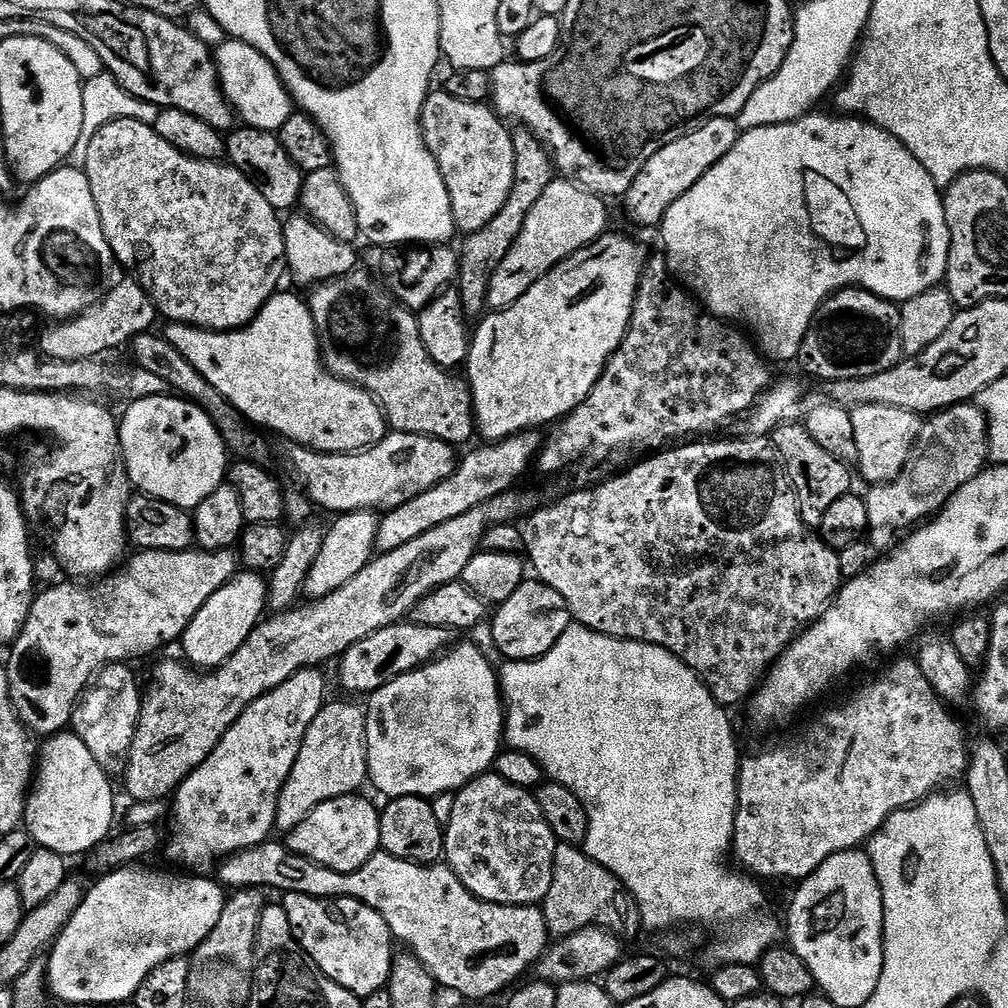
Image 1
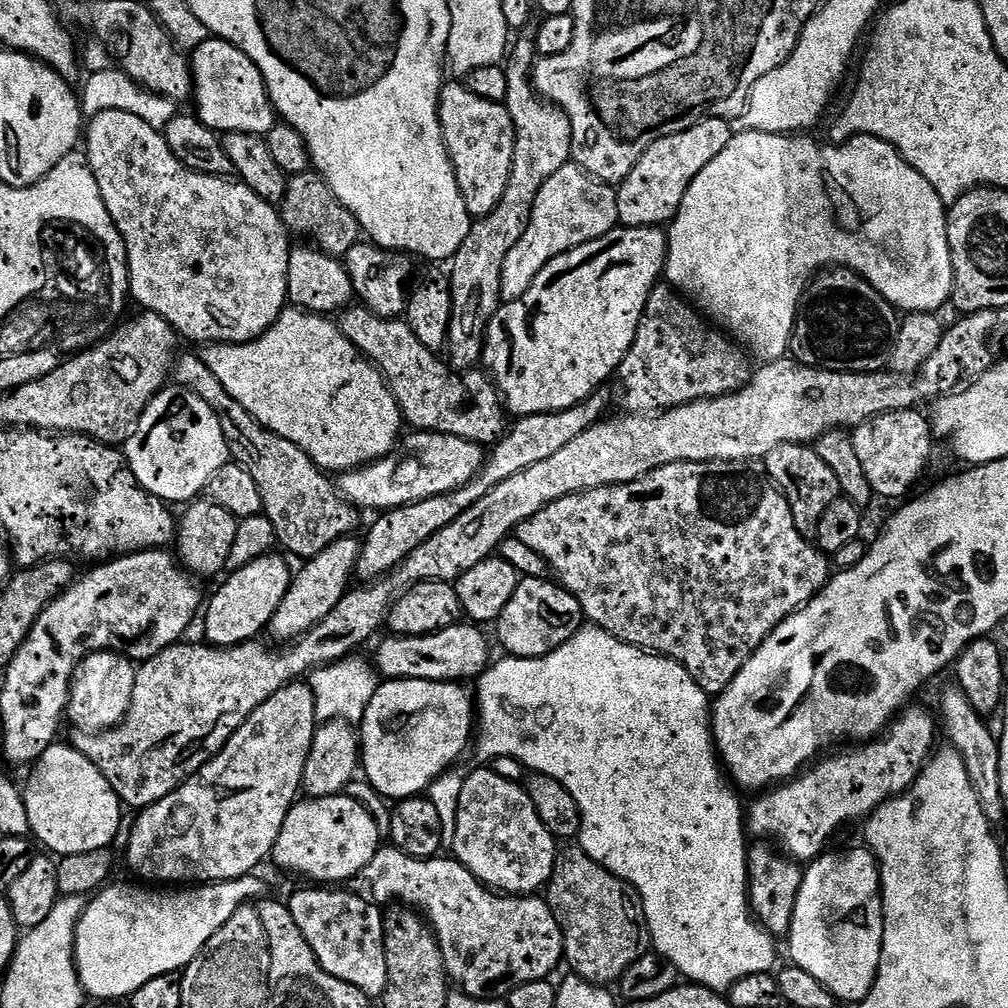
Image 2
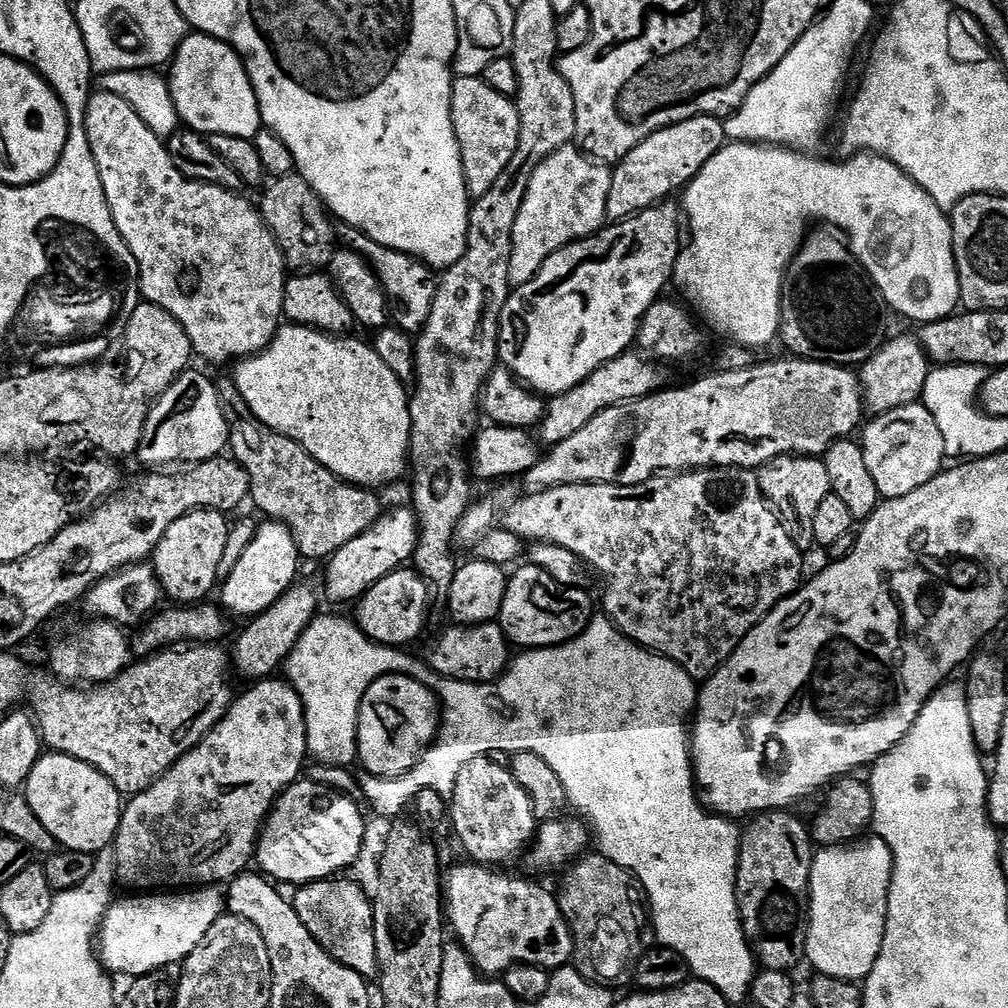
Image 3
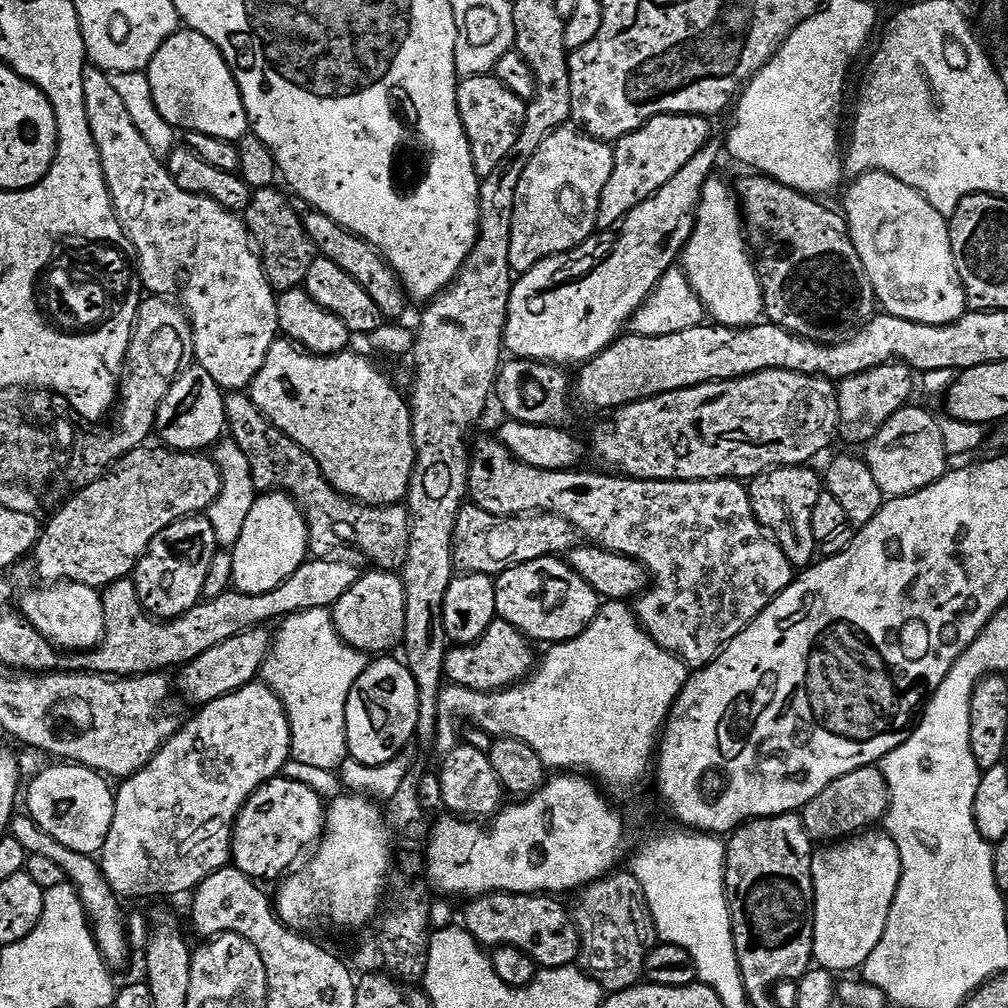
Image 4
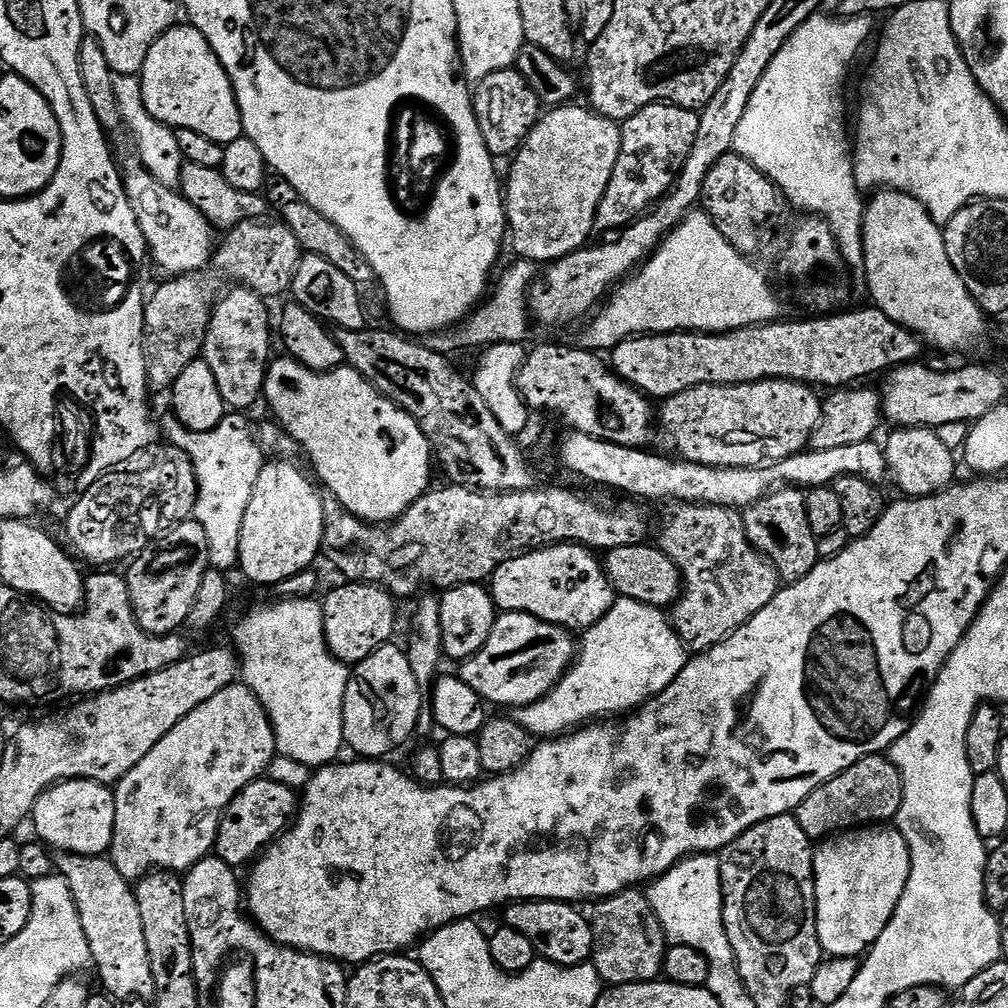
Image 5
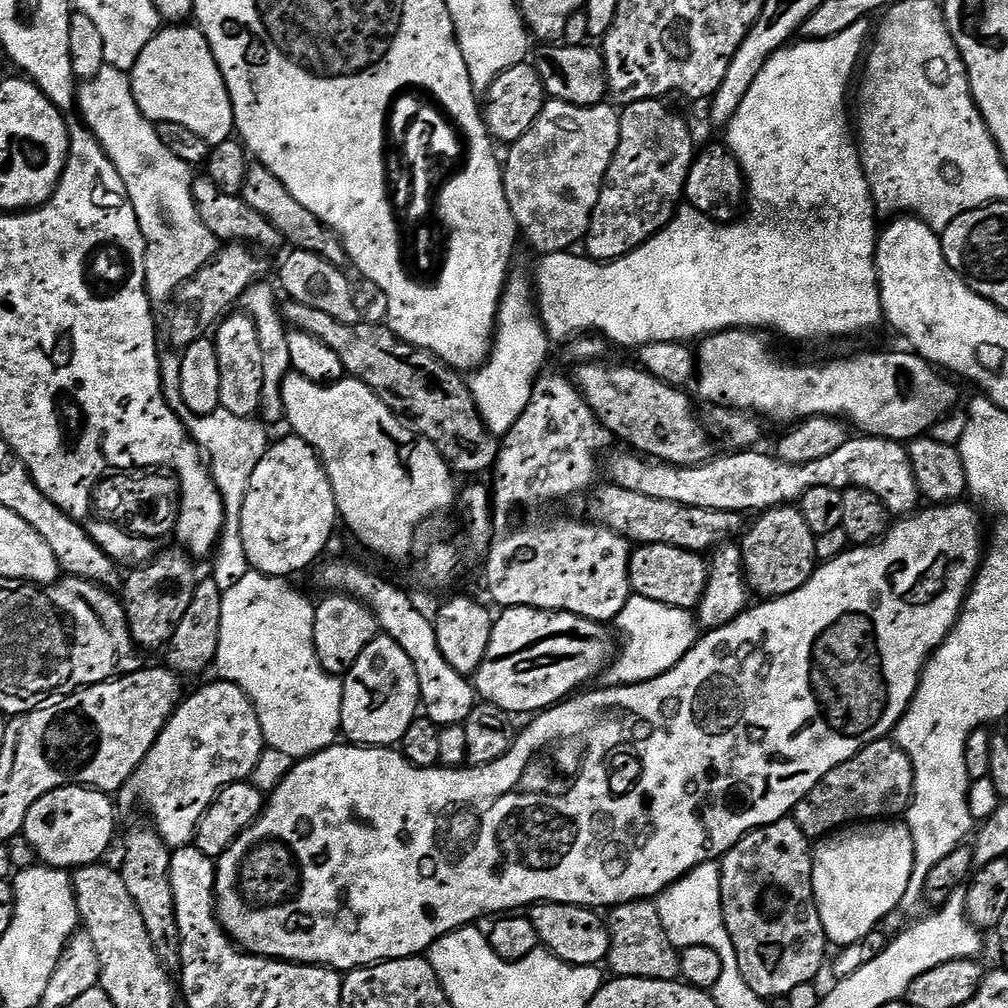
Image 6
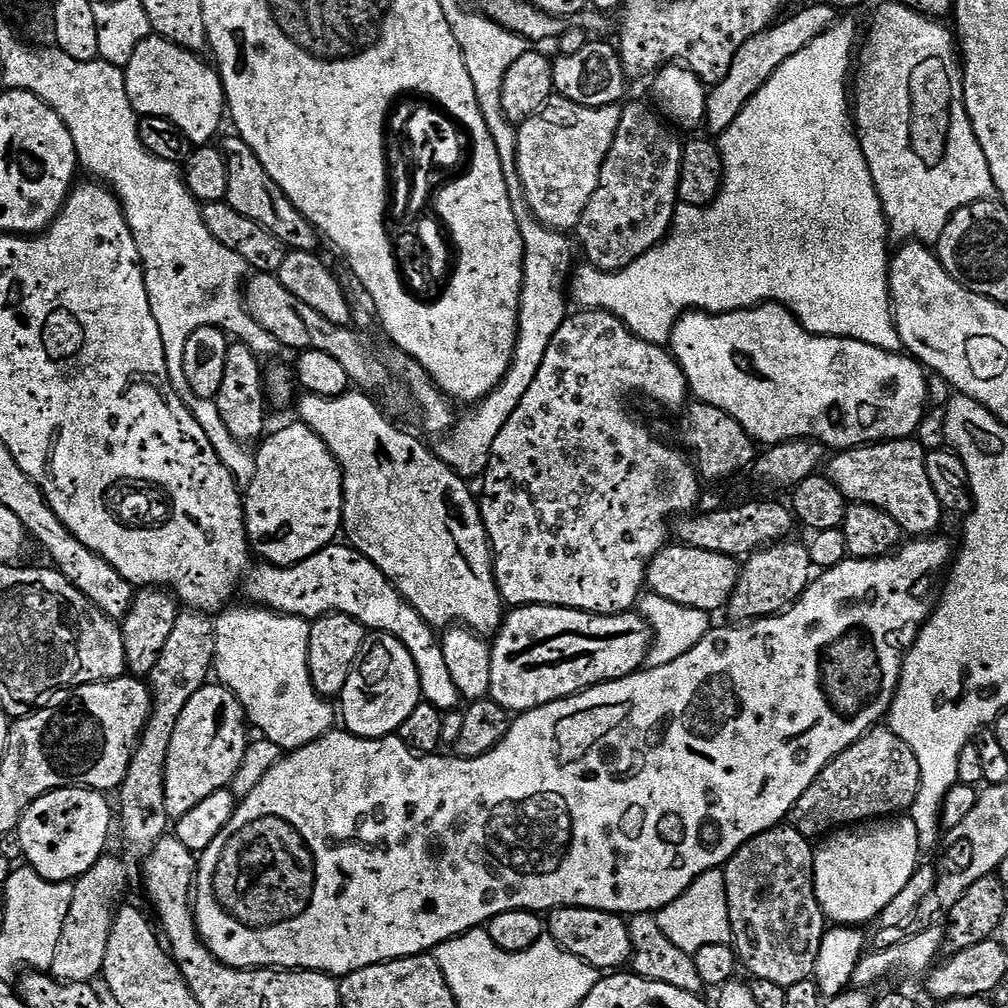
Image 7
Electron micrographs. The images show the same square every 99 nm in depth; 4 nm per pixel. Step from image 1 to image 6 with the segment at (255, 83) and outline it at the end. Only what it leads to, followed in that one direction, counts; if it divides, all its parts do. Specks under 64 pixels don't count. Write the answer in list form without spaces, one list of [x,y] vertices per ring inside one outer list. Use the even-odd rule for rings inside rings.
[[[164,26],[150,42],[146,50],[134,62],[130,73],[134,102],[147,120],[159,126],[166,122],[178,122],[186,130],[194,130],[209,146],[233,139],[236,132],[234,106],[222,70],[210,50],[210,42],[201,34],[199,27]]]

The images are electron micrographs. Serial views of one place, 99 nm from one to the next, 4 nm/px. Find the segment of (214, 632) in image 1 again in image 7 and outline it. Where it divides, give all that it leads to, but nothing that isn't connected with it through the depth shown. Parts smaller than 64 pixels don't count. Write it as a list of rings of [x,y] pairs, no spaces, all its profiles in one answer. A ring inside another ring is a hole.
[[[293,422],[285,428],[280,428],[276,433],[265,435],[260,449],[255,449],[256,457],[256,473],[254,478],[246,486],[244,497],[244,525],[248,531],[248,542],[253,553],[260,555],[259,559],[265,564],[274,564],[277,566],[287,566],[297,564],[306,558],[310,558],[318,550],[327,548],[329,544],[337,539],[338,533],[341,531],[344,522],[344,475],[340,473],[340,464],[334,458],[334,454],[326,446],[326,442],[322,442],[322,438],[318,438],[318,434],[314,434],[314,430],[310,430],[304,424]]]

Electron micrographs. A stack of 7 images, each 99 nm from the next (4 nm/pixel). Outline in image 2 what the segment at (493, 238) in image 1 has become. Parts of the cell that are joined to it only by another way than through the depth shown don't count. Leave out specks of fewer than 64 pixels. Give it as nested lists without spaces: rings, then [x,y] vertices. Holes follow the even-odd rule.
[[[531,35],[524,36],[520,41],[511,45],[506,56],[506,71],[508,85],[506,86],[506,98],[502,101],[508,109],[510,118],[514,122],[516,131],[516,145],[514,146],[514,158],[512,169],[508,175],[508,183],[499,193],[500,201],[489,211],[487,216],[479,217],[468,230],[468,235],[455,249],[452,260],[452,272],[450,271],[450,285],[452,291],[452,312],[448,315],[448,331],[446,333],[447,359],[474,360],[476,362],[484,354],[484,338],[488,334],[488,323],[492,321],[492,315],[502,303],[500,294],[500,275],[506,254],[514,246],[514,242],[520,240],[524,232],[524,226],[528,220],[528,214],[532,209],[534,198],[538,190],[543,186],[544,180],[554,174],[563,164],[569,163],[572,154],[572,127],[570,118],[565,112],[557,108],[551,100],[541,98],[535,86],[532,85],[532,69],[537,61],[536,41]]]

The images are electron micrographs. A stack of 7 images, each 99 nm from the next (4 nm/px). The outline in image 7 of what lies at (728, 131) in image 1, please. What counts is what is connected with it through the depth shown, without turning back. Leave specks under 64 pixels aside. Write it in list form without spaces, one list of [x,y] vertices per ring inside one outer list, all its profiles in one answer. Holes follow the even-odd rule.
[[[627,104],[620,108],[620,121],[614,142],[610,146],[610,154],[606,154],[606,162],[602,162],[594,194],[588,199],[586,210],[574,229],[579,251],[581,248],[588,259],[585,261],[604,272],[622,270],[642,258],[642,254],[646,254],[657,244],[663,244],[672,230],[672,219],[676,216],[678,203],[676,191],[682,162],[681,137],[676,137],[676,132],[648,104]]]

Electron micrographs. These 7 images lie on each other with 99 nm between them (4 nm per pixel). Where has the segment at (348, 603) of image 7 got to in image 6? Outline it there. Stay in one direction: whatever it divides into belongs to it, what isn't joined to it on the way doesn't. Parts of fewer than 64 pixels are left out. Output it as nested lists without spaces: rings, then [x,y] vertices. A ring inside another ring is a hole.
[[[328,564],[324,568],[324,584],[336,594],[353,596],[355,600],[366,605],[376,616],[380,624],[380,632],[389,636],[414,662],[414,674],[418,674],[420,687],[420,703],[427,719],[433,720],[441,728],[449,728],[455,724],[464,724],[470,718],[470,710],[478,703],[478,693],[469,677],[458,674],[446,658],[442,658],[442,650],[438,650],[438,634],[435,623],[399,588],[382,577],[372,577],[364,568],[356,564]]]

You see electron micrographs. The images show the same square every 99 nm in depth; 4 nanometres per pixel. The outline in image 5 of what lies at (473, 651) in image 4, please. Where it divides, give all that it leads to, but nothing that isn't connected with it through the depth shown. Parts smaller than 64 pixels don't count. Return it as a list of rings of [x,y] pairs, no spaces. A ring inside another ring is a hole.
[[[500,612],[490,630],[490,638],[486,638],[486,646],[482,646],[478,654],[459,665],[459,679],[464,680],[466,686],[470,686],[470,690],[474,690],[489,705],[501,704],[504,708],[522,709],[551,692],[565,672],[572,667],[578,655],[578,644],[575,639],[572,641],[572,636],[569,629],[539,620],[525,612]]]

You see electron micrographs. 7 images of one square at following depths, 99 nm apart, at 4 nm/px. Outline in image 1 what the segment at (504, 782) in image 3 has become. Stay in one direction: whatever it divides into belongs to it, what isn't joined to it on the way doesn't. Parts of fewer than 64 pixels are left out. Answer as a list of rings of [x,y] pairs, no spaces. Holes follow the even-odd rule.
[[[485,774],[478,778],[474,778],[469,784],[452,796],[450,822],[444,829],[443,859],[446,861],[448,867],[454,870],[454,874],[458,874],[462,886],[466,886],[466,890],[470,894],[474,894],[480,900],[485,900],[491,904],[530,904],[536,906],[546,898],[546,894],[550,890],[552,871],[554,870],[554,854],[556,853],[557,843],[557,838],[550,830],[546,818],[542,818],[542,810],[538,806],[535,795],[533,795],[529,789],[520,788],[518,785],[512,785],[505,778],[502,778],[497,774]]]

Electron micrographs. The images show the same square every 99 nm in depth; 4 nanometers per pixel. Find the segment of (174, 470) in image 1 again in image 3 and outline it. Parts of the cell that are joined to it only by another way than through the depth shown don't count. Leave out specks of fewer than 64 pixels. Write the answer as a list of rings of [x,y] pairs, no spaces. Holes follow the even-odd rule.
[[[186,370],[152,405],[141,436],[138,459],[148,466],[191,466],[225,451],[230,440],[228,420],[216,388],[200,372]]]

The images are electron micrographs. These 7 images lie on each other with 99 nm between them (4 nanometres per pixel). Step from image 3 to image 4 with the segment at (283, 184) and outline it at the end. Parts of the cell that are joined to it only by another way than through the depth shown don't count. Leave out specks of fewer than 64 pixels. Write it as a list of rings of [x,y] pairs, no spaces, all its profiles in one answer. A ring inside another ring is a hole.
[[[279,187],[257,188],[252,193],[250,206],[245,208],[242,219],[257,241],[264,243],[262,259],[264,271],[277,293],[291,288],[301,287],[310,274],[310,266],[314,266],[318,255],[310,234],[306,234],[301,213],[279,192]]]

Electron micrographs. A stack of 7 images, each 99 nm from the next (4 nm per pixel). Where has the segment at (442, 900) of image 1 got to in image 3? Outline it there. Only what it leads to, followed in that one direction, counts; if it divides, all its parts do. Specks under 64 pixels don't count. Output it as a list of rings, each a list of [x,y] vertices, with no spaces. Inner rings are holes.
[[[463,862],[457,868],[447,869],[446,875],[442,880],[442,895],[446,905],[446,920],[450,925],[450,932],[452,932],[455,939],[458,941],[461,948],[466,950],[466,954],[472,960],[472,965],[476,967],[477,972],[483,974],[488,978],[500,978],[503,977],[504,971],[506,971],[511,964],[533,964],[539,968],[546,968],[549,970],[555,970],[563,968],[573,959],[572,954],[572,935],[568,929],[568,923],[566,918],[562,914],[562,910],[558,906],[555,895],[550,891],[547,892],[540,884],[535,884],[532,880],[511,880],[508,876],[499,876],[499,871],[493,870],[488,866],[481,866],[475,862]]]

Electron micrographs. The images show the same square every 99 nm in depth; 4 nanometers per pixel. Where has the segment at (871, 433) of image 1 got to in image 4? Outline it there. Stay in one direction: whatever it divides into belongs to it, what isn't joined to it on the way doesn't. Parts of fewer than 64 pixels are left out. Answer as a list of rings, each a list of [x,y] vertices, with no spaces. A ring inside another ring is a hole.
[[[906,406],[902,410],[898,410],[898,414],[894,414],[894,418],[890,418],[890,422],[886,422],[886,426],[882,426],[882,430],[878,430],[878,434],[866,445],[866,459],[870,466],[870,474],[874,474],[874,482],[878,482],[878,487],[888,498],[914,494],[918,490],[941,480],[944,473],[950,468],[946,442],[942,442],[940,420],[937,417],[932,417],[924,408],[912,407]]]

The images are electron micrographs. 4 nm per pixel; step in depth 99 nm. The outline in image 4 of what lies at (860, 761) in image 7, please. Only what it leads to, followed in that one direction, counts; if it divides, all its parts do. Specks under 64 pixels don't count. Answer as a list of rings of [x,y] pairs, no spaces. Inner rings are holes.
[[[869,766],[842,774],[822,794],[818,794],[802,810],[804,829],[813,842],[840,842],[859,834],[885,819],[888,814],[888,783],[879,767]]]

